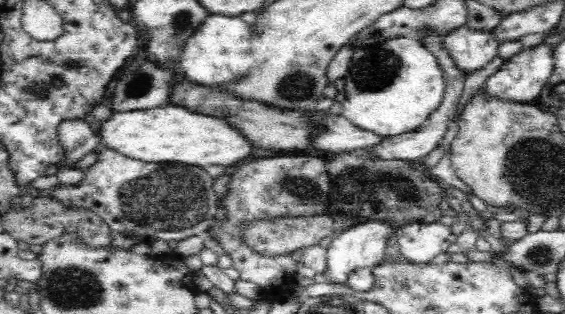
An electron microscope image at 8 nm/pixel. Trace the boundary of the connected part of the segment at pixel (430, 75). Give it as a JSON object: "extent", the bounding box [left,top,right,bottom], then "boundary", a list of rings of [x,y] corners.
{"extent":[341,36,445,138],"boundary":[[[413,36],[358,48],[344,81],[346,100],[341,115],[357,127],[385,138],[415,131],[439,107],[445,91],[437,59]]]}

